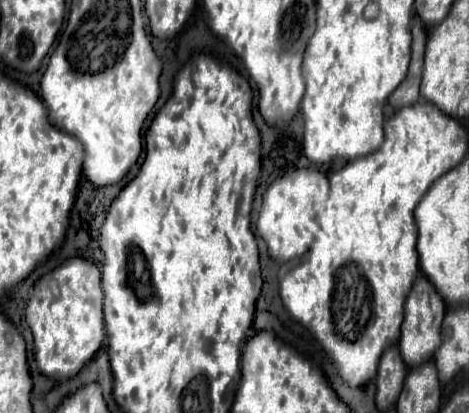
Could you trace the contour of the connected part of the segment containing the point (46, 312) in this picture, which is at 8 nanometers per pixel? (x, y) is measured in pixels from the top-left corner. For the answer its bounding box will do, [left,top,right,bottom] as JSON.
[26,256,104,380]

